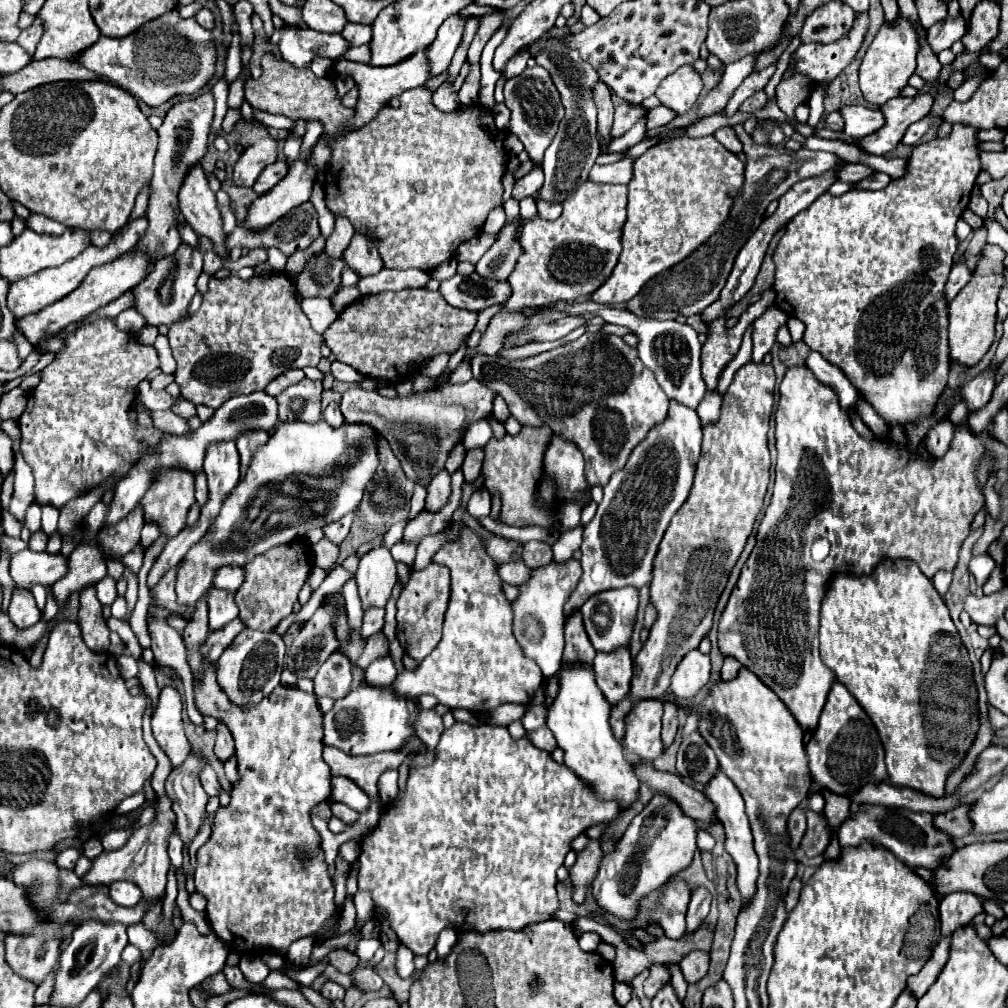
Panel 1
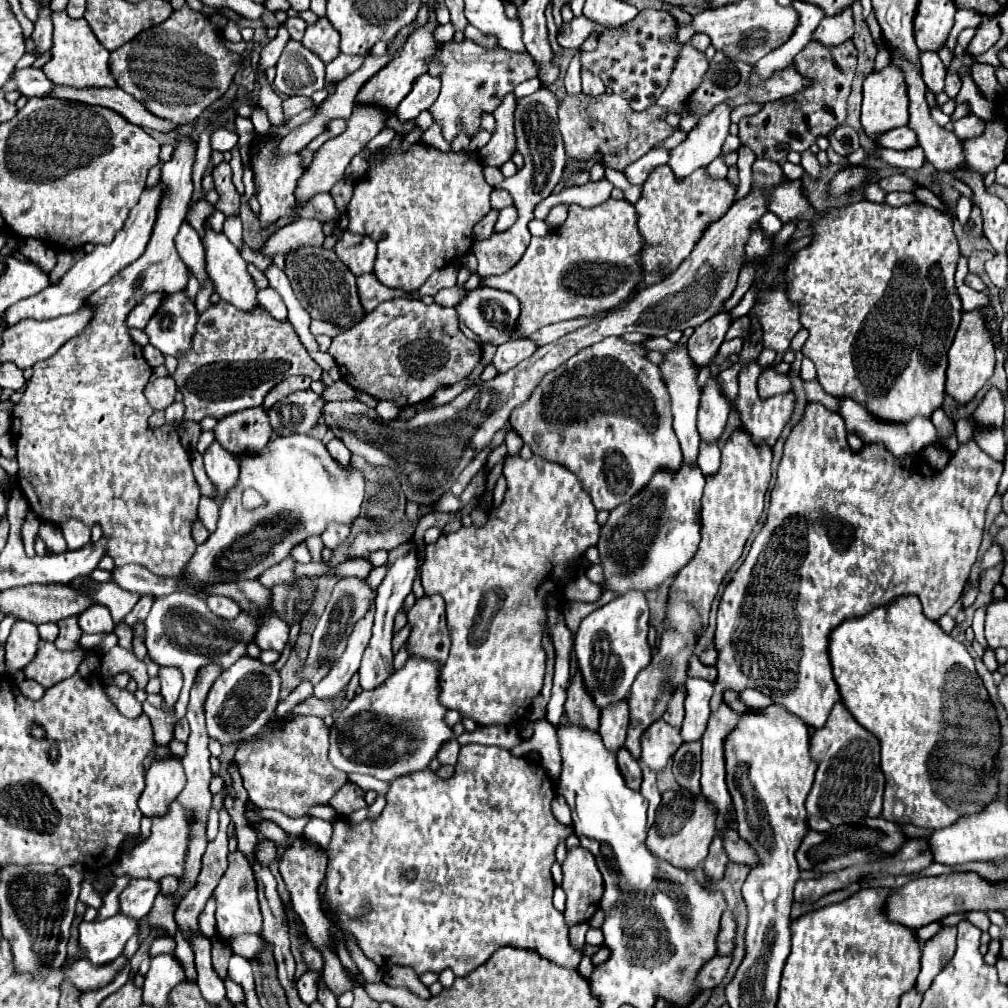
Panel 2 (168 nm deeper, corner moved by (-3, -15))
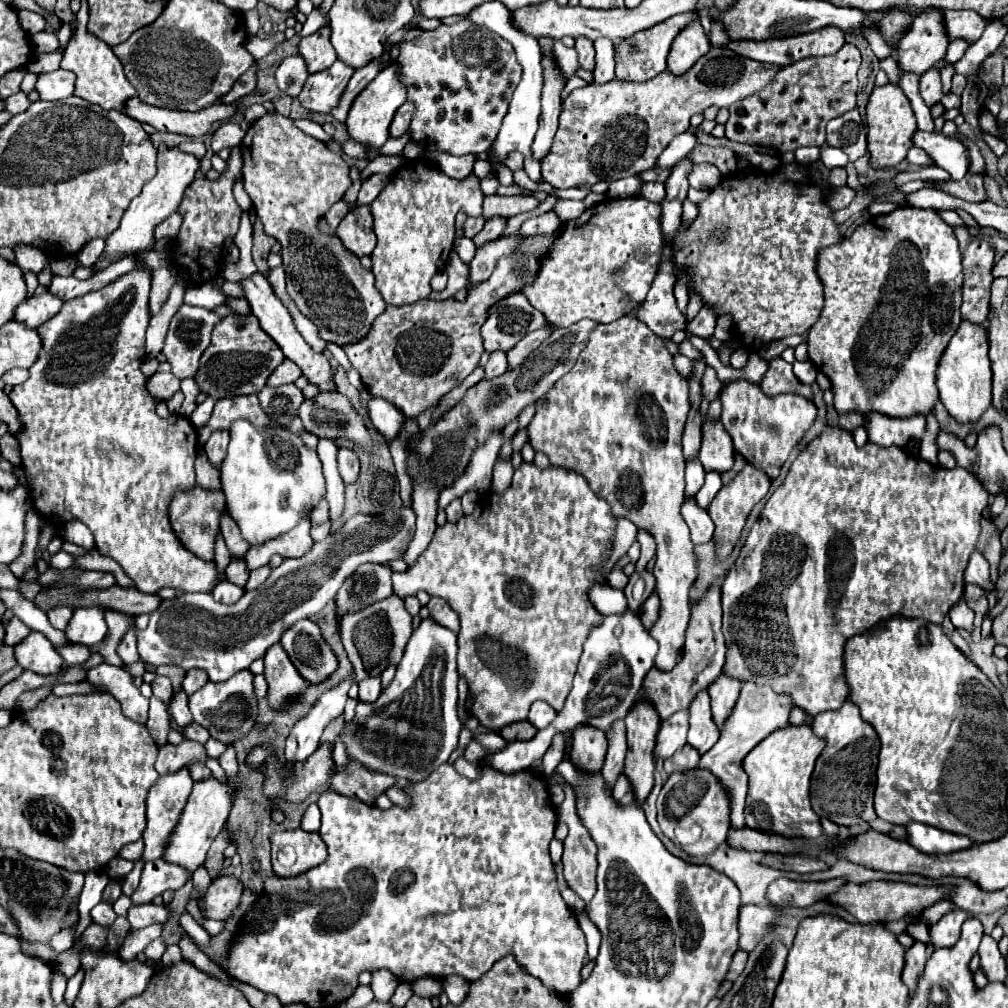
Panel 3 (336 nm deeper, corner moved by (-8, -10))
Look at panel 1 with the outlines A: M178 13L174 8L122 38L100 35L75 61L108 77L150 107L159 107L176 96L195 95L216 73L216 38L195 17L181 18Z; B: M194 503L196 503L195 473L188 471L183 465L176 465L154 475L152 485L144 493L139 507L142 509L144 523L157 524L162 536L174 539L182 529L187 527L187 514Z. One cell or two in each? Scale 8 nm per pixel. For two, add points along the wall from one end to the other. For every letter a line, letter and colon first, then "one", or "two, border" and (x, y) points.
A: one
B: one

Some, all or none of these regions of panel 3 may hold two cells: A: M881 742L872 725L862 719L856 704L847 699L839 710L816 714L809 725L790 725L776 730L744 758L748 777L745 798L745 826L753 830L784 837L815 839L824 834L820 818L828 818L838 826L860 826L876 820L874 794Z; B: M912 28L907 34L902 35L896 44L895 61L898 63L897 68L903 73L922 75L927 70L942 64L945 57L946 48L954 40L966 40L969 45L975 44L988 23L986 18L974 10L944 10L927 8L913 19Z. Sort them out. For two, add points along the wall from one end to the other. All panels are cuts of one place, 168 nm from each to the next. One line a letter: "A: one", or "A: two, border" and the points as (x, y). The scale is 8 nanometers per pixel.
A: two, border (810, 724), (812, 731), (825, 742), (810, 777), (810, 804), (819, 818)
B: two, border (941, 11), (940, 16), (948, 43)

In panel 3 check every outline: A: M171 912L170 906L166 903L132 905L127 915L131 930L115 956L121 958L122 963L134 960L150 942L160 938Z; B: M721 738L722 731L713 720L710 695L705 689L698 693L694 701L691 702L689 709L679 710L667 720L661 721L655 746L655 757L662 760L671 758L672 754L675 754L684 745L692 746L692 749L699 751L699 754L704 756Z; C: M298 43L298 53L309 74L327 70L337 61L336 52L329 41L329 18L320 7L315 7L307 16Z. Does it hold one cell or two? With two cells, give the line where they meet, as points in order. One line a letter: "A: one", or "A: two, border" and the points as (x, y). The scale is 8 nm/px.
A: two, border (163, 925), (161, 923), (151, 923), (141, 928), (131, 929)
B: two, border (689, 709), (686, 732), (687, 744)
C: two, border (328, 26), (326, 25), (309, 35), (301, 37)

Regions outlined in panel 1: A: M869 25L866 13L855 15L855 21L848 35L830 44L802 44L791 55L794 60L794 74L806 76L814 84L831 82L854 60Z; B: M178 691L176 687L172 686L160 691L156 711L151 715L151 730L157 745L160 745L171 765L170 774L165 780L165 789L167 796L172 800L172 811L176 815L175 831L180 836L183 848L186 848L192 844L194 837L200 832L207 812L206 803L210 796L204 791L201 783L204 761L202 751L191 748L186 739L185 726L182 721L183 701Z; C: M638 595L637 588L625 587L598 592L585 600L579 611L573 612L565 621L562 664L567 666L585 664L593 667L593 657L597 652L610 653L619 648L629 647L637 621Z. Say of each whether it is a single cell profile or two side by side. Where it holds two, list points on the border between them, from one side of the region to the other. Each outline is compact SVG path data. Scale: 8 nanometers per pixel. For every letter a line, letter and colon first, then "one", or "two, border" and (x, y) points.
A: one
B: two, border (191, 748), (182, 763), (171, 767)
C: two, border (579, 610), (585, 633), (596, 652)

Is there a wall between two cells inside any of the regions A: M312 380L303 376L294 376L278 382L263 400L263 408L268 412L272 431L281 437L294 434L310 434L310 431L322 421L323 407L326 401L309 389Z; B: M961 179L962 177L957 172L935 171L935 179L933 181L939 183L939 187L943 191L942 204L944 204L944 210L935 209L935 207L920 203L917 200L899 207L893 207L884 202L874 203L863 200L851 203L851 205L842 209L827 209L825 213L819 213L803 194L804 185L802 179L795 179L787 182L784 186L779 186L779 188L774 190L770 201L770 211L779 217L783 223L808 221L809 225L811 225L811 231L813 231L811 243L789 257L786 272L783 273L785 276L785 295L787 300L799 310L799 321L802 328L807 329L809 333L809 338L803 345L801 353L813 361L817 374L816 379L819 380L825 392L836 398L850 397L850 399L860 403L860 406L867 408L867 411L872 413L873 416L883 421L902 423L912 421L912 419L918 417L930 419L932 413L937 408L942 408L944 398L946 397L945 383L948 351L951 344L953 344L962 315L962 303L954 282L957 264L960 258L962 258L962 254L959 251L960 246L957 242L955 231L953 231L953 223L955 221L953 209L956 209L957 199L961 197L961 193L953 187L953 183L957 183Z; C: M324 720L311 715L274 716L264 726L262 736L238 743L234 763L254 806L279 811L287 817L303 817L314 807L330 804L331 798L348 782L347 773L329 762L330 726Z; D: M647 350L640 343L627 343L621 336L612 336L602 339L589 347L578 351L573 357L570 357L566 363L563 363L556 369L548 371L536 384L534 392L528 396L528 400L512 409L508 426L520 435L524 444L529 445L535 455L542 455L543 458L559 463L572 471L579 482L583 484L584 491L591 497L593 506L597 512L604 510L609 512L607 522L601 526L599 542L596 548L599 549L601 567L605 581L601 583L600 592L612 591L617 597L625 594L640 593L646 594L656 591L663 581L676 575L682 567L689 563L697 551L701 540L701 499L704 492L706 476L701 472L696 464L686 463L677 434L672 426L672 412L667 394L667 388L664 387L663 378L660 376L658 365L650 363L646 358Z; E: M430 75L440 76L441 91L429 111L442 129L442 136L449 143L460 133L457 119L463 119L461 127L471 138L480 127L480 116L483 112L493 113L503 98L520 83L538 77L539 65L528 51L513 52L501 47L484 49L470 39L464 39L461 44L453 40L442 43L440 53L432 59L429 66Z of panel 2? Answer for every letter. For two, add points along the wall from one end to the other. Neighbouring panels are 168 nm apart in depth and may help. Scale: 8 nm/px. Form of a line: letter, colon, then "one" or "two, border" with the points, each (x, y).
A: two, border (308, 389), (297, 390), (285, 398), (281, 398), (268, 412)
B: one
C: one
D: two, border (683, 459), (675, 470), (660, 467), (644, 486), (609, 512)
E: one

